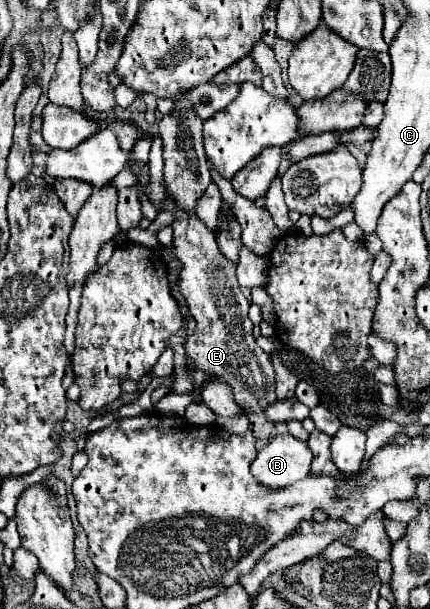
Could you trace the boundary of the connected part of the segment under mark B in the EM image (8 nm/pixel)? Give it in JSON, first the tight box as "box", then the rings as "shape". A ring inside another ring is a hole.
{"box":[251,434,311,490],"shape":[[[291,434],[275,436],[251,464],[253,476],[273,490],[291,486],[311,470],[311,448]]]}

